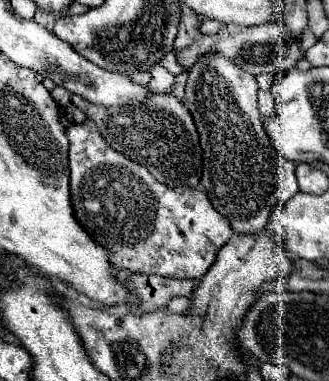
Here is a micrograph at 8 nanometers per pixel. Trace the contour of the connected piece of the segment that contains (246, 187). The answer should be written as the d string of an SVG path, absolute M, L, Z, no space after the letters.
M204 54L188 72L184 104L194 118L204 150L204 170L198 188L208 194L212 206L226 216L232 228L240 234L258 234L262 228L266 228L270 214L290 198L290 170L294 172L294 166L272 148L272 142L262 128L256 90L256 78L240 70L240 66L236 66L236 62L228 60L224 54Z

